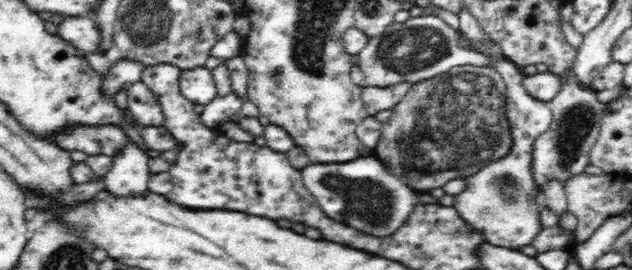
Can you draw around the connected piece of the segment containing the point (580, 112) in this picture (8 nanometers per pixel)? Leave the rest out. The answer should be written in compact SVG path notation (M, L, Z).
M572 68L567 70L567 80L562 82L560 91L548 104L552 111L552 123L547 131L537 136L531 150L531 171L539 194L548 180L557 179L564 184L572 176L583 173L585 167L590 165L589 152L599 136L601 116L607 109L591 87L585 88L578 84Z

